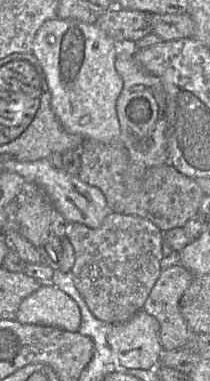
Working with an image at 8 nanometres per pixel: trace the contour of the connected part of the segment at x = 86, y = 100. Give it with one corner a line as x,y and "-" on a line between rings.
58,17
46,21
37,31
32,54
39,61
51,94
51,108
63,128
86,140
116,143
120,125
116,102
123,80
115,67
119,44
96,24

